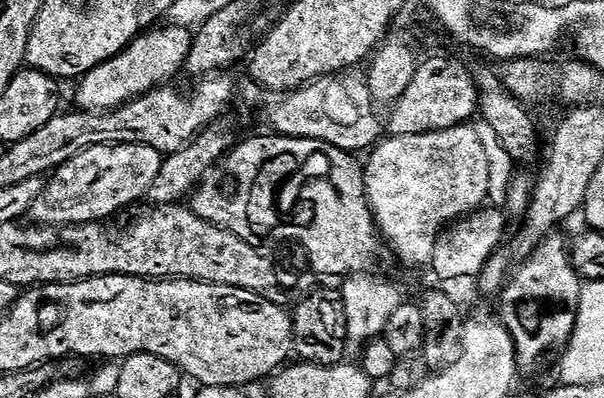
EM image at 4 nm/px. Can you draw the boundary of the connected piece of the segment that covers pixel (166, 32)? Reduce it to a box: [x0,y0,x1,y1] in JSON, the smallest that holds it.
[76,25,193,111]

